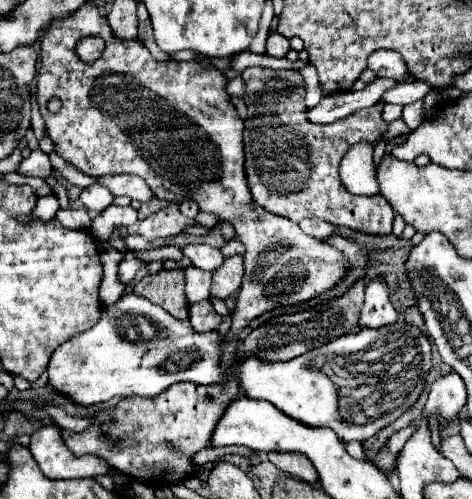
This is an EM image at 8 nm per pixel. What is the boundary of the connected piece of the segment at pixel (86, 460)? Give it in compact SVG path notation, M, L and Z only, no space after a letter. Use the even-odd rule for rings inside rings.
M54 426L34 430L30 436L30 452L42 474L50 480L60 478L94 478L100 474L120 474L108 462L94 454L78 456L68 450L62 434Z

